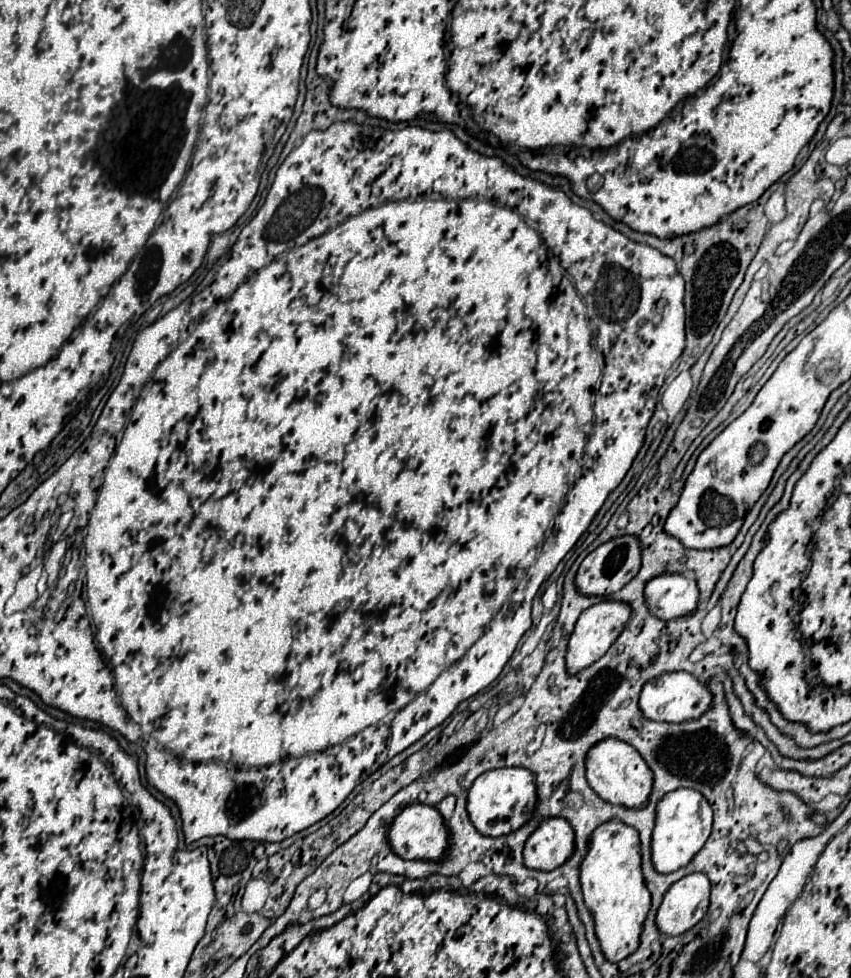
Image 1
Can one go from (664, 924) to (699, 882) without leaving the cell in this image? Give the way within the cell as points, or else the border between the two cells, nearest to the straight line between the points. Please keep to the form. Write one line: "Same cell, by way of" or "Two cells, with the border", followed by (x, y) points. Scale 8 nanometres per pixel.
Same cell, by way of (682, 906)

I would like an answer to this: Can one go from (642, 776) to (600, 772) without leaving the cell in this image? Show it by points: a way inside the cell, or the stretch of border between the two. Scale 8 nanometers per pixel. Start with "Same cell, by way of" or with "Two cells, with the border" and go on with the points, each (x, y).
Same cell, by way of (620, 785)

